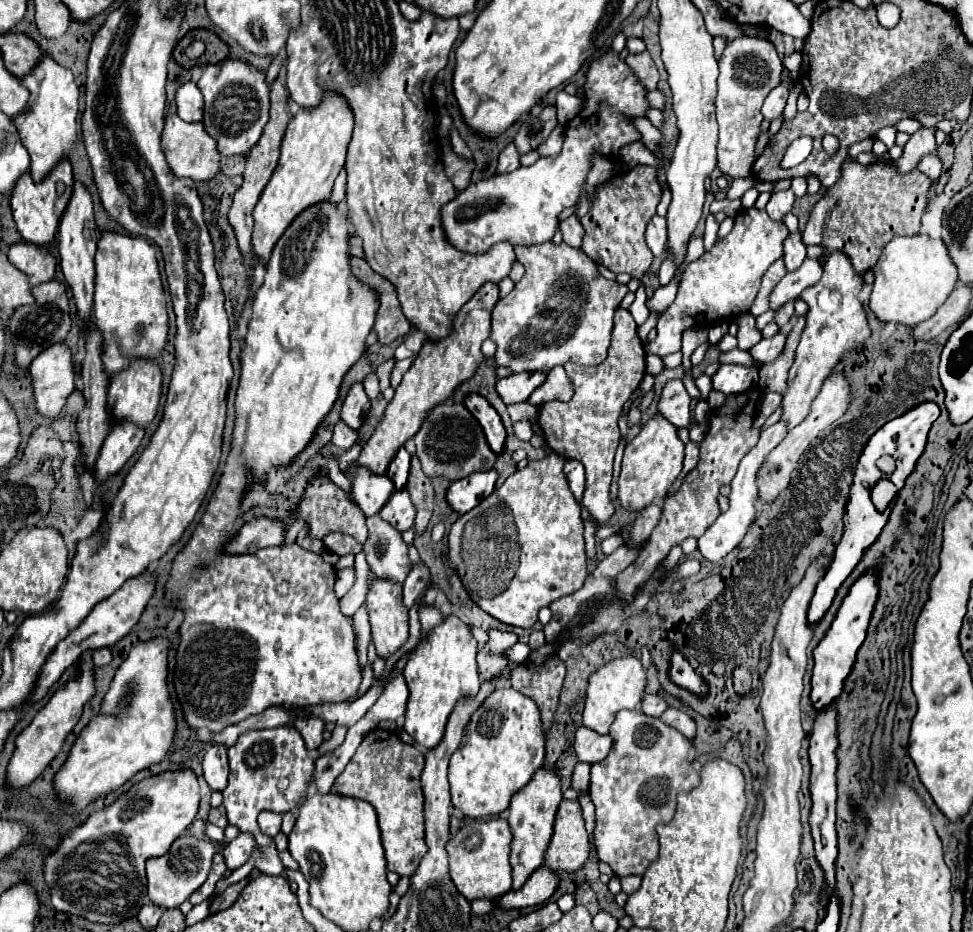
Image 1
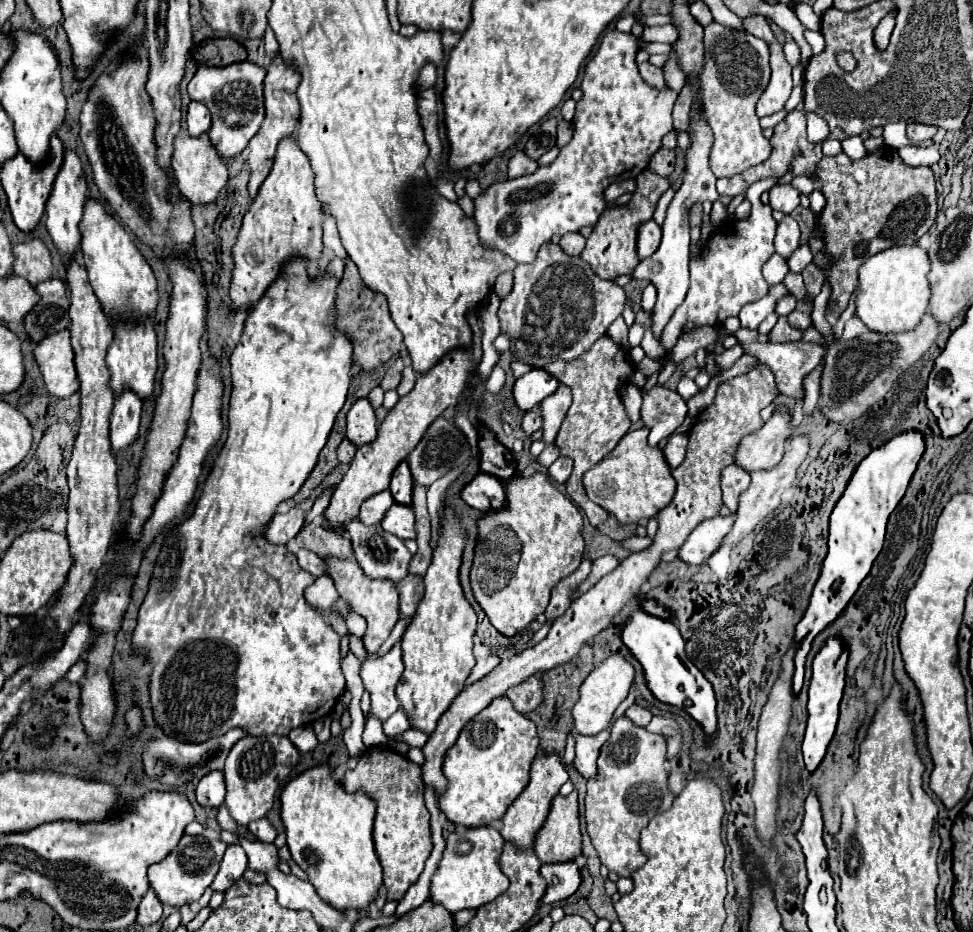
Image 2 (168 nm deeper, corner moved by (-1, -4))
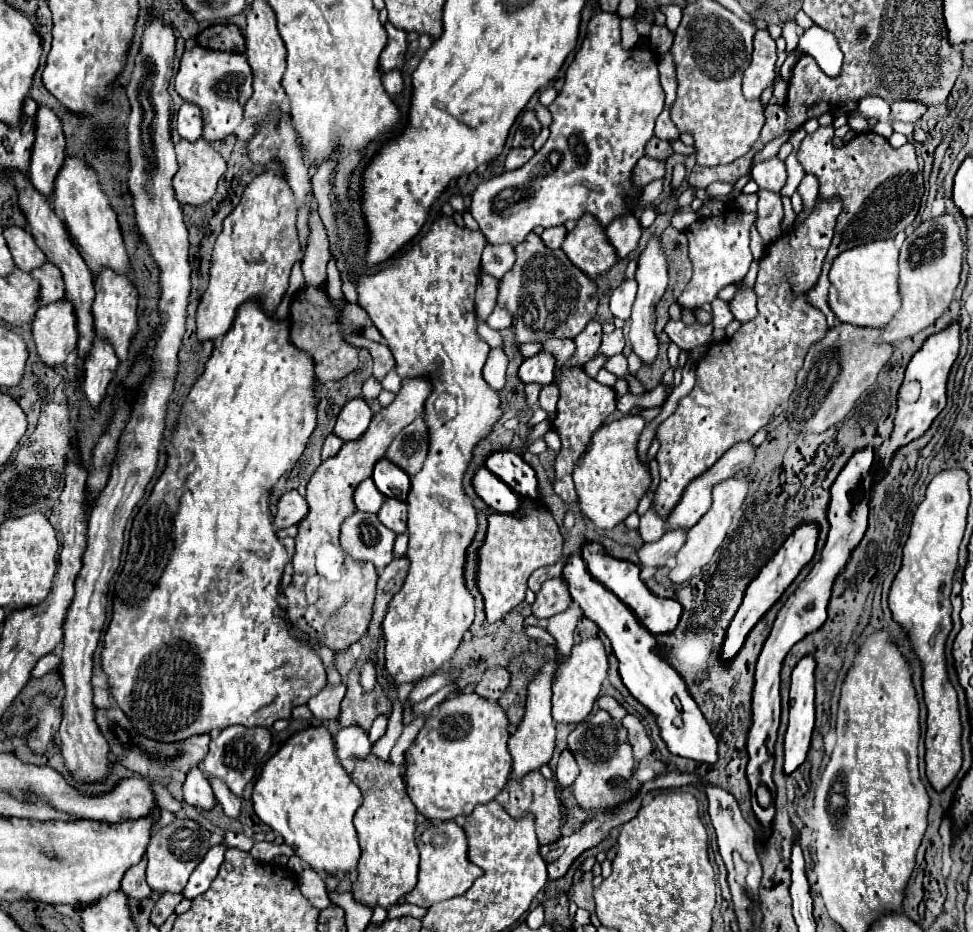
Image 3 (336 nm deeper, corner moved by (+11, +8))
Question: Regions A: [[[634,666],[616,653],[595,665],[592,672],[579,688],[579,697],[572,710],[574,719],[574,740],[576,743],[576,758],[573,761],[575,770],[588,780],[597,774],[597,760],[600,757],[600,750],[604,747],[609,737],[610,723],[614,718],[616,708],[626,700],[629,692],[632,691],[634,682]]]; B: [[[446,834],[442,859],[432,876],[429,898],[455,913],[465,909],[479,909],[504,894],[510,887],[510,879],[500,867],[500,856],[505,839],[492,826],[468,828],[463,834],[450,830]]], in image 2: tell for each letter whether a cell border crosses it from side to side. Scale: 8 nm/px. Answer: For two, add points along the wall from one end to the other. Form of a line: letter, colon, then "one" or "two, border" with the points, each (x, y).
A: two, border (608, 731), (602, 730), (590, 735), (574, 733)
B: one

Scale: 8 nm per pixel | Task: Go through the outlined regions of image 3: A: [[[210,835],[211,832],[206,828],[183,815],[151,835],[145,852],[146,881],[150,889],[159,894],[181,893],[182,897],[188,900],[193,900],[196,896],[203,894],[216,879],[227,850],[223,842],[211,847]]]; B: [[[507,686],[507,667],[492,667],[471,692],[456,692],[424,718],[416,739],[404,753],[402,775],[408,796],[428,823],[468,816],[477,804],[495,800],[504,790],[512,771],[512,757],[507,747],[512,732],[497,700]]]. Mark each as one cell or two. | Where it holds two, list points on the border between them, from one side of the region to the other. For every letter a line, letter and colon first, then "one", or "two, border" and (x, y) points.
A: two, border (210, 846), (205, 856), (191, 872), (181, 892)
B: two, border (471, 690), (482, 698), (496, 702)

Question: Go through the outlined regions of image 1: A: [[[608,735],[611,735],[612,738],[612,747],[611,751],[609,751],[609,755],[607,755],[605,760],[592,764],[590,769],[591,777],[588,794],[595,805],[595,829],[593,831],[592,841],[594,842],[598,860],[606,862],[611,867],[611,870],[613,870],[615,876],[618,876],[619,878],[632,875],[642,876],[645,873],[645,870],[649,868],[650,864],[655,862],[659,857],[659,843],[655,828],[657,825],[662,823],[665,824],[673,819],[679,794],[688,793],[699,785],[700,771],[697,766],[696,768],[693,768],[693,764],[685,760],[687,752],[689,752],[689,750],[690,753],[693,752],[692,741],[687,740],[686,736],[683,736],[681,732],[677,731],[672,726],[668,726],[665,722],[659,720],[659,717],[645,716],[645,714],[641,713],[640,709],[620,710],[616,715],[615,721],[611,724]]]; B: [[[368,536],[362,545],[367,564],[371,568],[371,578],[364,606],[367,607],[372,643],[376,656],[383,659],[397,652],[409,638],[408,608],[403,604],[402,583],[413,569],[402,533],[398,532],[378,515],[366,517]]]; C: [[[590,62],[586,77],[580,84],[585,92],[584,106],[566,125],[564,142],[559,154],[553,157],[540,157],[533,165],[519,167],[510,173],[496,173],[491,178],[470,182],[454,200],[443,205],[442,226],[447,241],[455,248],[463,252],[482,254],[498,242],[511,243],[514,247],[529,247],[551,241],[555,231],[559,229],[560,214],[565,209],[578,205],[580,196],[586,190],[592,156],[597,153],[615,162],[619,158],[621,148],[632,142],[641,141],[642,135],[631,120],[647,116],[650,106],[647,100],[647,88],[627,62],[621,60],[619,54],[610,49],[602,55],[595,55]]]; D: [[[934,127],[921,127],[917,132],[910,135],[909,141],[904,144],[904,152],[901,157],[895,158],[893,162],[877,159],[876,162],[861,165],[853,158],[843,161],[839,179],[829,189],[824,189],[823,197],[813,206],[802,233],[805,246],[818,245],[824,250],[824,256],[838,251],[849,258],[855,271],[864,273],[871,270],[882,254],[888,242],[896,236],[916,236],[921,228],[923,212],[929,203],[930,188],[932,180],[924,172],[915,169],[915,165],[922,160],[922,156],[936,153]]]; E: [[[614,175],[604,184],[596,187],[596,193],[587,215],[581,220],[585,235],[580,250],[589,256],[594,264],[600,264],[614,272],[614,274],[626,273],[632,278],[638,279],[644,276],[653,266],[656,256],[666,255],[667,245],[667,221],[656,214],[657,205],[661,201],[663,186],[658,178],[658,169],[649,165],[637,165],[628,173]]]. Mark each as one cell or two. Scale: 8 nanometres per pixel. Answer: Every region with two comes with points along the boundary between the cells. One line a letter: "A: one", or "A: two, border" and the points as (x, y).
A: one
B: two, border (371, 576), (388, 578), (401, 583)
C: one
D: two, border (893, 161), (898, 171), (914, 170)
E: two, border (655, 213), (646, 223), (644, 231), (644, 242), (653, 257)

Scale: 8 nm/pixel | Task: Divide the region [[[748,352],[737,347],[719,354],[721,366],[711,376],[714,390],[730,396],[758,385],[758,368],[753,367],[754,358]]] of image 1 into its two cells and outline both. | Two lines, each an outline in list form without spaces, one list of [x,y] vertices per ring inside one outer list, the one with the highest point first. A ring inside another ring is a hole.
[[[738,347],[732,349],[731,351],[721,352],[719,354],[719,362],[721,364],[737,364],[741,368],[751,368],[753,367],[754,358],[751,356],[749,351],[739,350]]]
[[[721,364],[719,370],[711,376],[714,390],[719,390],[725,396],[741,394],[758,385],[758,368],[741,368],[737,364]]]

